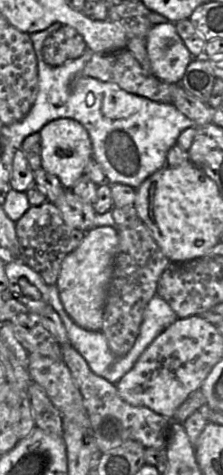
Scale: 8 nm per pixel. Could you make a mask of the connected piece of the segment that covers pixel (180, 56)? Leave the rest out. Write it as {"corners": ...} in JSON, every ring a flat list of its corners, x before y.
{"corners":[[175,23,153,25,146,37,152,74,168,84,179,84,194,59,178,35]]}

